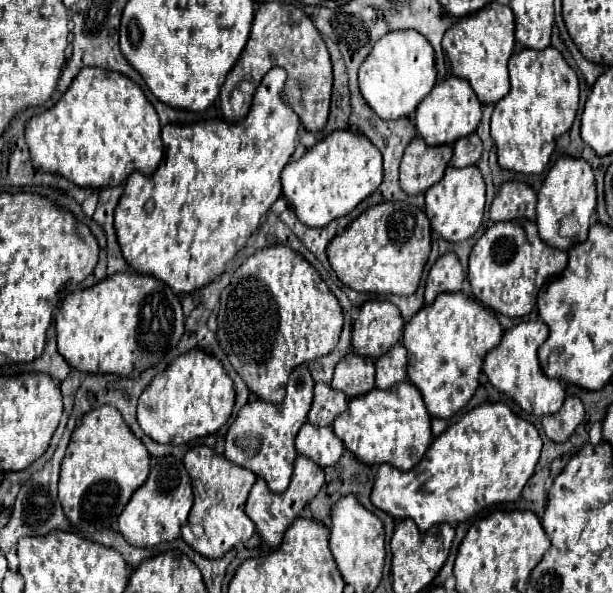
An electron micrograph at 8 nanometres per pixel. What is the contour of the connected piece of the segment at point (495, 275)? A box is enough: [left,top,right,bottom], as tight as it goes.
[468,221,568,317]

